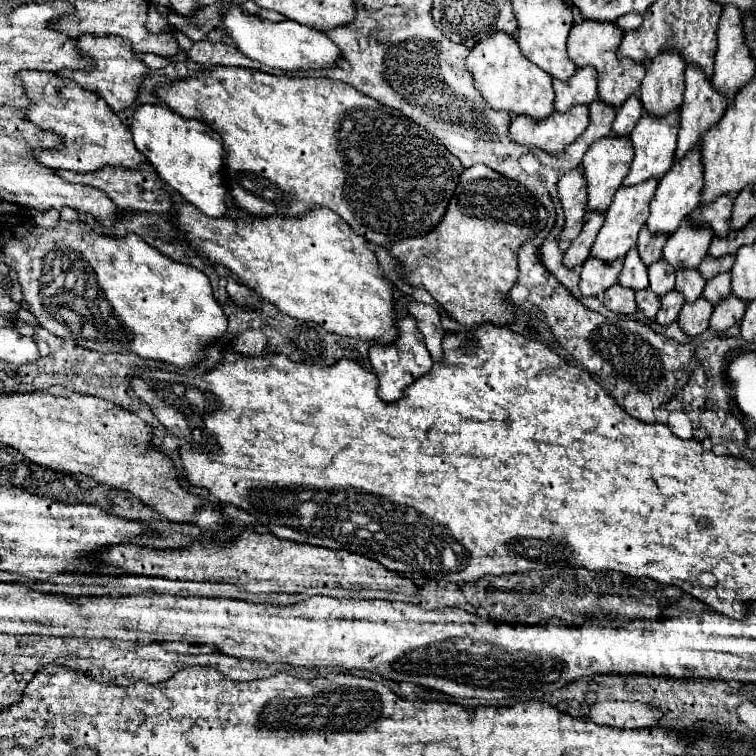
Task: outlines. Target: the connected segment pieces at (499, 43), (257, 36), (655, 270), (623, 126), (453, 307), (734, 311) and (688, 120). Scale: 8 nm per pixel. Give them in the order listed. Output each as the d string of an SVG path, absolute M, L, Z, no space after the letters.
M492 33L472 49L466 61L468 71L474 75L476 89L484 95L490 107L504 109L512 115L530 115L534 119L544 119L554 111L552 77L522 57L512 35Z
M232 7L224 11L222 29L246 57L282 71L298 73L298 71L310 71L310 69L328 69L328 67L334 67L336 61L342 57L340 49L334 45L334 41L328 39L324 31L300 25L290 19L280 23L264 21L258 15L250 15L242 11L240 7Z
M656 261L654 265L648 267L650 273L650 289L662 297L666 295L670 289L674 289L674 279L676 279L676 271L668 261Z
M630 95L630 97L618 107L616 119L614 119L614 123L612 123L612 131L614 131L616 135L628 137L628 135L632 133L634 125L638 123L638 119L642 117L642 113L644 113L644 107L642 107L640 99L638 99L636 95Z
M472 165L472 167L468 167L468 169L462 171L460 183L458 183L458 189L456 189L456 195L452 197L450 205L448 205L448 211L446 211L446 215L444 215L444 219L442 219L442 223L440 223L432 233L428 233L428 235L414 237L414 239L404 239L404 241L394 243L394 247L390 249L390 253L394 255L394 259L396 259L398 263L402 263L402 267L406 267L406 281L408 281L410 285L414 285L414 287L424 285L424 289L426 289L426 291L450 313L450 317L456 319L458 323L462 323L462 325L492 323L492 325L500 325L500 327L502 327L502 325L508 325L508 323L512 323L512 321L516 319L516 307L506 301L506 295L510 293L510 289L512 289L512 287L516 285L516 281L518 281L518 249L522 247L524 241L530 241L532 237L536 237L536 235L546 227L546 221L548 221L548 211L546 211L546 207L544 207L526 187L522 187L522 185L520 185L518 181L514 181L514 179L508 179L508 177L492 171L492 169L486 167L486 165Z
M730 295L726 301L720 301L720 305L714 307L710 327L716 331L726 331L744 317L744 311L746 311L746 303Z
M688 65L686 67L686 91L684 91L684 103L680 107L680 133L678 133L678 149L676 149L676 161L682 159L700 139L702 135L714 127L720 117L724 115L728 107L726 97L722 97L722 93L718 93L712 85L712 81L702 73L702 69L698 69L698 65Z

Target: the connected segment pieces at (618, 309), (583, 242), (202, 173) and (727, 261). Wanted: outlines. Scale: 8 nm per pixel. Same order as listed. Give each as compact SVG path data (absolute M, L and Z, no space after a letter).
M612 285L610 289L606 289L602 293L602 303L614 311L614 313L634 313L636 311L636 299L634 299L634 291L626 289L622 285Z
M586 211L584 219L586 219L586 223L584 223L580 235L570 243L570 247L564 253L564 265L570 269L578 269L590 257L590 245L594 245L594 237L598 235L598 229L604 223L604 213Z
M140 105L134 111L130 131L136 149L146 155L150 165L158 171L184 201L194 203L208 217L224 217L228 213L228 191L224 185L224 149L216 131L202 121L184 119L166 105Z
M706 255L698 267L698 271L702 273L704 279L712 279L714 275L720 275L724 271L730 271L734 263L734 255L726 255L726 257L710 257Z

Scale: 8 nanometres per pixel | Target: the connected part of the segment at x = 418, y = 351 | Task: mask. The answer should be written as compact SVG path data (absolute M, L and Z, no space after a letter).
M404 317L398 321L398 335L400 339L394 343L394 345L372 345L370 347L370 353L368 353L368 359L372 363L372 371L376 373L378 377L378 383L380 383L380 389L378 389L378 395L382 401L386 403L394 403L398 399L402 399L404 395L404 389L414 383L418 377L426 375L428 369L432 367L432 359L430 359L430 353L424 345L424 337L422 333L418 331L416 327L416 321L414 317Z

